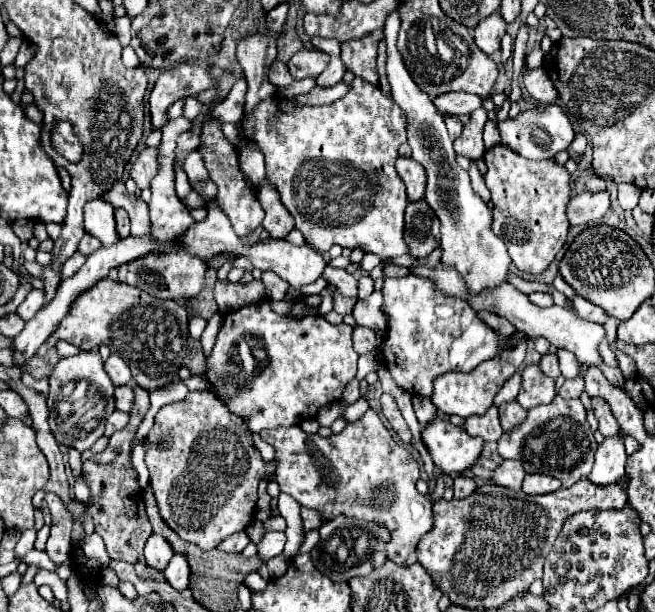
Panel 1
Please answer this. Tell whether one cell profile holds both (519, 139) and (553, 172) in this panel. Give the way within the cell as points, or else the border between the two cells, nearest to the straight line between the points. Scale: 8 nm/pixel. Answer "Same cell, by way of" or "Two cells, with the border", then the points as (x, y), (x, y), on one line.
Two cells, with the border (501, 144), (510, 147), (513, 151), (515, 151), (515, 153), (519, 153), (519, 155), (522, 155), (525, 159), (542, 161), (545, 159), (555, 158)

